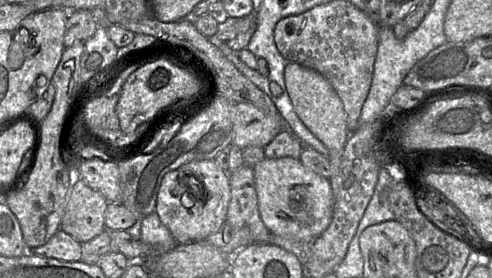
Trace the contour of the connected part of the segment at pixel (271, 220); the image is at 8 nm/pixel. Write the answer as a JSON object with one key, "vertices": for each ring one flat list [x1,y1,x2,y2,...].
{"vertices":[[264,158,253,167,259,215,271,234,313,242,329,226,334,197,329,179,306,168,299,159]]}

